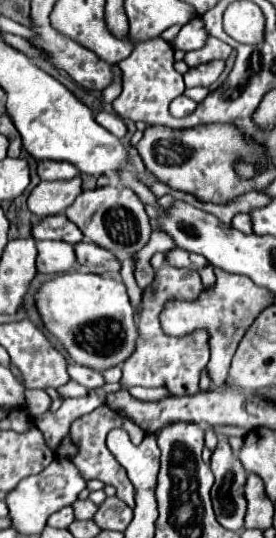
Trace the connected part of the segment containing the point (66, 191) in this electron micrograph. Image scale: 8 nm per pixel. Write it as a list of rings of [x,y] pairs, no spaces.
[[[76,177],[74,181],[42,181],[32,189],[28,197],[28,209],[38,217],[58,215],[68,209],[74,199],[82,193],[82,181]]]

